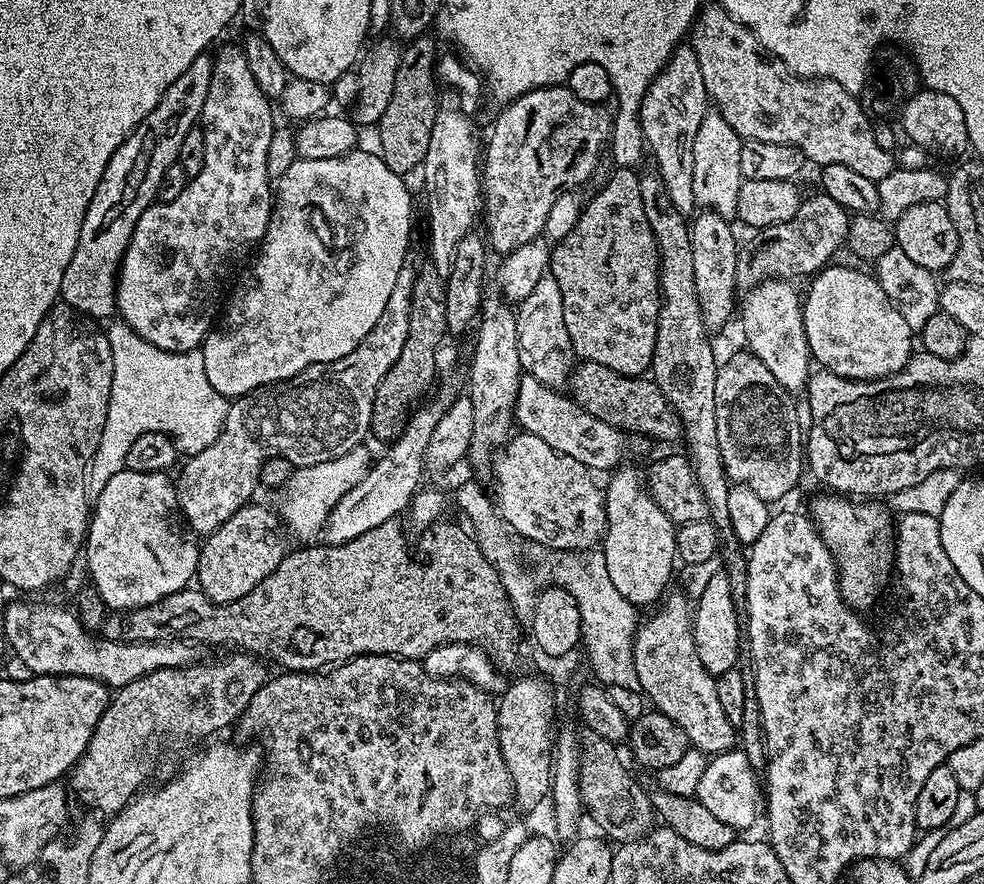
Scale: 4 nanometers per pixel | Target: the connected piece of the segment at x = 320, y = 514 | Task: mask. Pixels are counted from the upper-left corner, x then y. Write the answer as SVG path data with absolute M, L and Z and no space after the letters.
M361 446L342 454L342 458L334 458L330 462L318 462L309 468L298 468L293 471L288 483L282 488L284 497L280 500L279 515L288 523L288 528L300 542L312 542L323 533L324 523L338 506L342 494L350 494L362 478L366 478L370 467L367 447Z

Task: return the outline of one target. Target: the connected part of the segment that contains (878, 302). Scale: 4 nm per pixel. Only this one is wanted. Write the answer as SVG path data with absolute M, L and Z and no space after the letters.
M825 267L815 273L811 281L812 289L803 297L804 329L813 361L823 371L833 372L847 380L881 380L883 376L893 376L904 371L914 355L914 333L906 326L906 318L898 312L888 295L882 290L875 275L859 272L856 268Z

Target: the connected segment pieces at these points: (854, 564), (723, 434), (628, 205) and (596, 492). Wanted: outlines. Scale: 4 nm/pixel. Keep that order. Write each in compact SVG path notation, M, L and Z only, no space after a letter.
M844 494L824 495L828 496L813 502L810 519L836 560L841 598L852 608L863 610L879 598L880 584L887 582L894 564L893 513L880 502L857 502Z
M741 350L736 352L728 361L721 363L716 369L716 381L714 382L714 410L716 411L716 429L718 430L718 450L722 454L722 462L724 463L724 470L727 477L734 482L748 485L754 490L754 494L758 494L758 498L769 502L780 500L783 496L788 496L796 488L796 483L800 480L800 471L803 473L806 468L806 440L802 435L802 428L800 432L800 424L796 421L796 404L793 393L787 392L783 386L774 378L774 374L770 374L767 366L760 361L754 353Z
M617 167L604 189L584 208L568 237L550 252L550 275L557 280L565 311L565 326L575 355L581 361L598 362L619 376L640 378L651 369L660 317L660 255L646 222L640 176L631 168Z
M520 432L505 441L492 456L491 472L491 495L501 520L518 535L532 540L533 545L551 550L591 550L601 543L607 526L605 493L600 484L596 485L597 477L586 466L582 466L582 462L574 462L574 458L558 454L558 450L546 446L542 438L534 438L529 432Z

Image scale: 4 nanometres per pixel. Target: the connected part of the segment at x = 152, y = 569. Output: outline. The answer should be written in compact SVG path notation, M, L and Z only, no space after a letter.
M130 472L114 474L102 490L94 497L94 507L90 512L88 535L86 537L86 571L90 577L95 595L102 592L124 592L124 596L160 596L187 589L193 583L200 557L197 541L184 537L185 529L176 525L172 517L178 508L176 485L168 472Z

